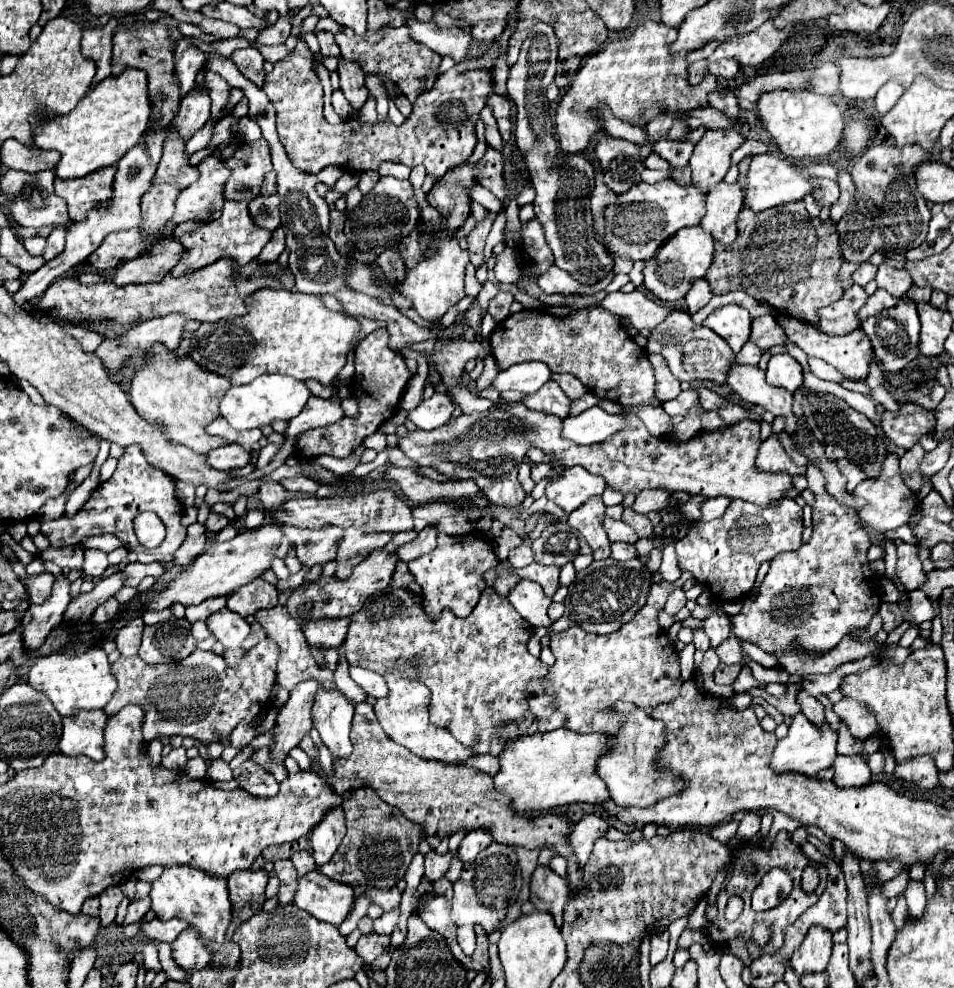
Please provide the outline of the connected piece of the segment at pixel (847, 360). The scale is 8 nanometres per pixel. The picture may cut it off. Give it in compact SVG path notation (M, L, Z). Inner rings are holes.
M780 314L778 316L778 322L780 324L788 324L790 326L790 332L788 332L788 338L800 346L804 352L808 352L810 356L816 356L816 358L822 358L826 360L828 364L832 364L838 372L842 372L844 376L848 378L856 378L856 380L862 380L868 376L868 370L870 370L870 362L874 358L874 352L872 352L872 344L870 344L870 338L864 334L864 330L854 330L852 334L846 334L846 336L824 336L822 332L818 332L814 326L810 324L804 324L796 318L790 318L790 316L784 316Z

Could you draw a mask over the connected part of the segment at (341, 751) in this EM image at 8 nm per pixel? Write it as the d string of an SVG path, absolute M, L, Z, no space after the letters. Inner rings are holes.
M320 690L312 708L312 722L320 734L324 746L328 746L334 760L348 758L352 754L350 728L352 728L354 706L336 690Z

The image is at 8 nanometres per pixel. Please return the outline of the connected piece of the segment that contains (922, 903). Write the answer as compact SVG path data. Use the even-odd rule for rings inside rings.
M910 882L906 892L906 904L908 904L908 912L914 916L914 918L922 918L924 914L924 908L926 908L926 894L924 894L924 886L920 882Z

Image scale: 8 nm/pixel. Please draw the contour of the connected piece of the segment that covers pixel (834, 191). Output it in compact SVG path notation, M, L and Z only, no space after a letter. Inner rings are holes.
M816 178L816 182L812 182L816 186L816 190L812 192L812 196L818 200L820 206L824 204L834 204L838 200L838 184L836 180L826 180L826 178Z

